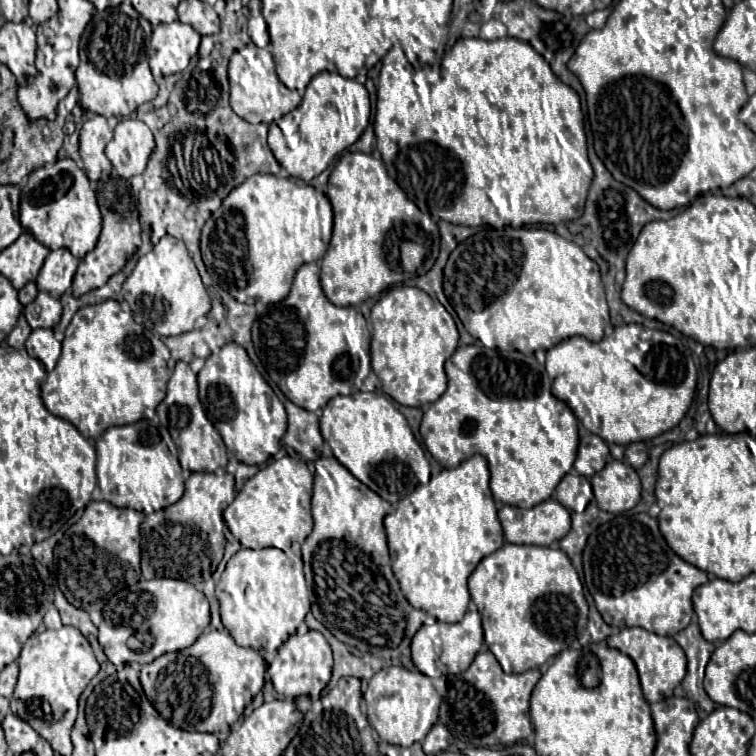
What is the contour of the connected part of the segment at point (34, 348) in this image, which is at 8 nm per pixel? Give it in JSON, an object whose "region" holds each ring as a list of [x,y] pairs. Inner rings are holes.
{"region":[[[41,328],[33,330],[31,336],[27,338],[25,346],[27,346],[29,356],[33,356],[33,358],[43,362],[47,372],[51,372],[55,368],[57,358],[61,354],[61,344],[55,340],[53,330],[49,330],[49,328],[47,330],[41,330]]]}

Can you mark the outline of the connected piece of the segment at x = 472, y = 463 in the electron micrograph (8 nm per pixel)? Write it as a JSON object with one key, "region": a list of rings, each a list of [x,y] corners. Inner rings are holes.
{"region":[[[475,454],[457,468],[441,470],[429,480],[427,486],[417,486],[399,502],[397,510],[385,518],[385,530],[389,538],[393,574],[397,580],[401,580],[401,592],[409,604],[427,612],[439,622],[459,622],[471,600],[467,590],[469,574],[475,570],[481,558],[503,546],[503,528],[499,524],[495,500],[489,490],[487,460]]]}

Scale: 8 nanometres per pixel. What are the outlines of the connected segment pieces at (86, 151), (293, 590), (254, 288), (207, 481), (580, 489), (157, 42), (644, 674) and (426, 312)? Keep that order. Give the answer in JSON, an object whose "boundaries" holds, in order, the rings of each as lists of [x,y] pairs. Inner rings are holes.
{"boundaries":[[[[91,116],[81,128],[81,160],[89,180],[107,180],[111,162],[105,156],[105,144],[113,138],[113,130],[105,116]]],[[[241,548],[227,562],[227,568],[217,584],[217,600],[219,600],[223,626],[229,630],[229,634],[235,638],[239,646],[249,646],[255,650],[263,648],[267,652],[275,652],[291,634],[295,634],[297,626],[304,621],[307,612],[311,609],[309,598],[311,594],[312,590],[307,586],[303,572],[302,557],[287,555],[277,548],[263,548],[263,550]]],[[[255,174],[223,200],[223,208],[237,208],[245,218],[245,236],[253,262],[247,290],[251,298],[263,304],[281,302],[281,298],[289,294],[297,268],[305,262],[321,260],[329,246],[333,230],[332,206],[325,194],[315,192],[313,186],[297,186],[273,174]]],[[[193,472],[185,482],[185,494],[159,512],[153,512],[141,524],[141,570],[143,578],[183,578],[199,586],[211,576],[211,560],[205,544],[215,544],[215,554],[221,554],[223,510],[235,498],[235,480],[227,472],[201,474]]],[[[575,472],[565,474],[565,478],[559,482],[555,490],[555,500],[561,502],[571,512],[583,512],[593,498],[589,480]]],[[[179,20],[155,26],[149,56],[153,74],[171,76],[183,72],[189,66],[191,56],[198,53],[199,38],[201,36],[193,30],[193,26],[185,26]]],[[[623,628],[615,634],[611,634],[607,638],[607,644],[611,648],[621,650],[623,654],[627,654],[637,670],[639,670],[639,680],[641,680],[641,688],[643,688],[643,696],[649,704],[659,702],[661,698],[669,698],[673,696],[673,690],[677,684],[681,684],[683,676],[685,676],[685,652],[683,648],[669,636],[659,636],[653,632],[647,632],[645,628]]],[[[389,288],[371,308],[371,368],[381,380],[385,394],[403,406],[423,408],[445,392],[447,376],[443,364],[455,352],[457,342],[459,332],[451,314],[419,288]]]]}

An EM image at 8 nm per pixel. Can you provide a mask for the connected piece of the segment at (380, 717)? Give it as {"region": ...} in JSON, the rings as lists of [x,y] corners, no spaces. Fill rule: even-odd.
{"region":[[[397,666],[377,672],[369,680],[363,698],[367,704],[369,724],[377,730],[381,740],[397,746],[411,746],[413,742],[421,742],[431,730],[431,726],[437,722],[439,704],[441,704],[441,696],[433,688],[429,676],[417,670],[411,672]]]}

